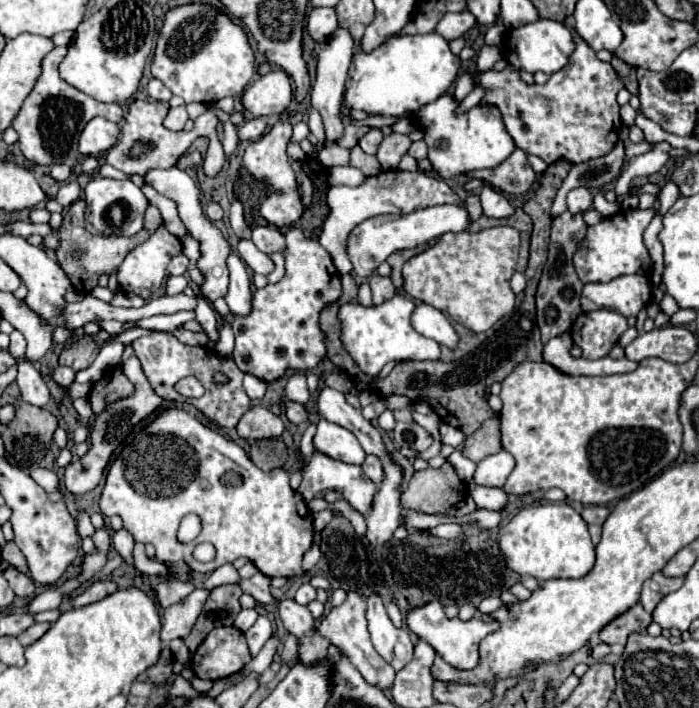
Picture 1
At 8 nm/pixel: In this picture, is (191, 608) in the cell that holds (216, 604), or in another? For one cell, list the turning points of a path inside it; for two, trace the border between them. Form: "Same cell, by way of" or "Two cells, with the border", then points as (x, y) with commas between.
Two cells, with the border (184, 640), (185, 637), (189, 636), (189, 633), (191, 633), (196, 625), (197, 619), (201, 616), (203, 607), (209, 598), (210, 590)

